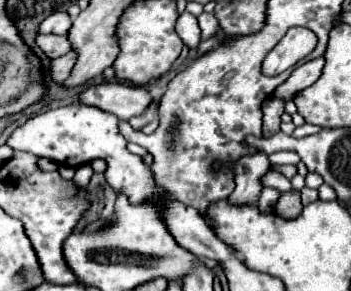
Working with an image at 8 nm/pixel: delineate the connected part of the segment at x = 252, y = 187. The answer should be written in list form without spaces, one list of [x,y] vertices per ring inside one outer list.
[[[263,151],[247,155],[235,163],[235,191],[227,197],[231,205],[253,205],[263,189],[263,175],[269,171],[269,159]]]

